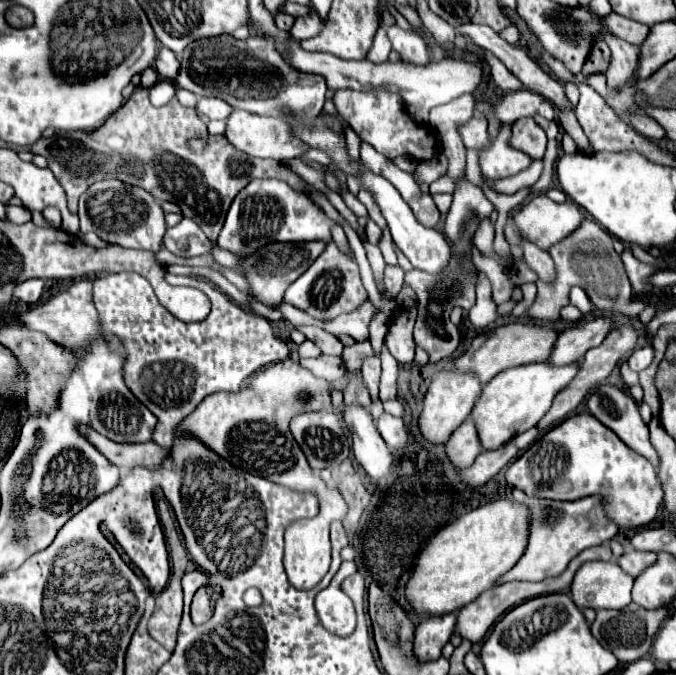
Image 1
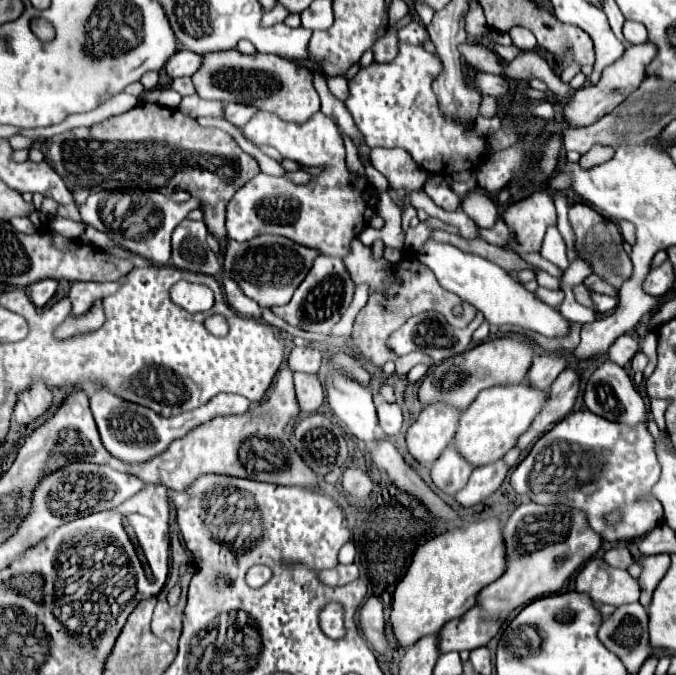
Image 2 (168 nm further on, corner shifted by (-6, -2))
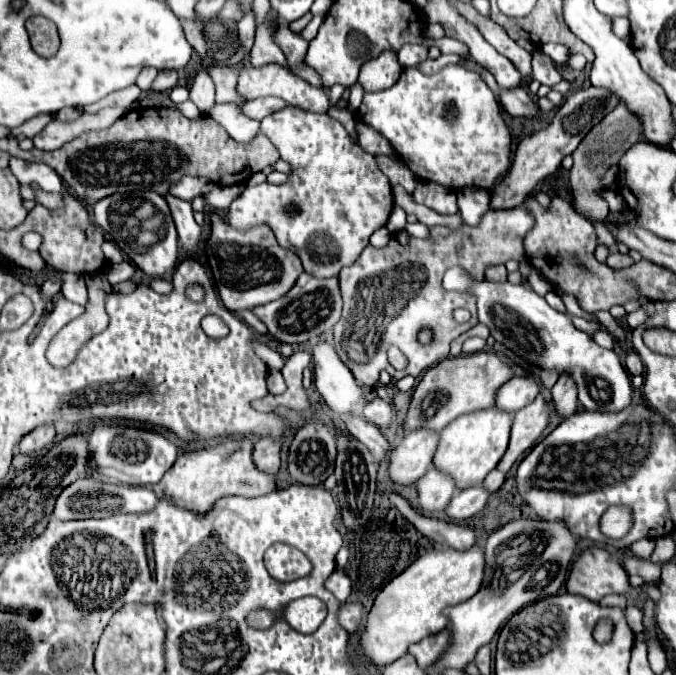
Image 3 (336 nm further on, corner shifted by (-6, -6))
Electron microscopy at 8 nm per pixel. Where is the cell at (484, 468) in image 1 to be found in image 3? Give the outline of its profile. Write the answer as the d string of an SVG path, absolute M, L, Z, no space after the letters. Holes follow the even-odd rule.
M481 485L469 487L465 491L457 491L453 495L453 501L447 505L445 513L451 521L465 521L485 507L487 497L489 497L489 493Z

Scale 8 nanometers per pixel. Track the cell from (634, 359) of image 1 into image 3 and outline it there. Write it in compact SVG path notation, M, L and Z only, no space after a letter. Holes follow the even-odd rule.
M629 353L627 359L625 359L625 365L627 365L627 371L631 375L641 375L643 373L643 363L641 363L641 359L639 359L637 353Z

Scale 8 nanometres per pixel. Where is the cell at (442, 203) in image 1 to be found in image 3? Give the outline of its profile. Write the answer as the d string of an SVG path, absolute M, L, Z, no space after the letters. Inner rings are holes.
M417 183L413 197L417 203L423 203L427 207L431 207L433 211L441 213L441 215L453 215L457 213L457 199L455 199L455 191L441 187L437 183Z

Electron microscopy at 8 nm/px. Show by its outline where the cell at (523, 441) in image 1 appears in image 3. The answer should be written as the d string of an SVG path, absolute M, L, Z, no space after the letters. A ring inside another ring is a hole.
M493 469L493 471L485 477L485 481L483 481L481 485L485 485L485 489L489 489L489 493L495 493L495 491L503 485L503 481L505 481L505 473Z

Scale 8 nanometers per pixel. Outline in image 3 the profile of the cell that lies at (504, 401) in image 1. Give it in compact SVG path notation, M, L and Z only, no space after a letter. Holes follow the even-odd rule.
M497 407L457 417L439 433L441 441L437 445L437 453L433 455L433 467L441 469L443 473L449 473L459 491L473 485L481 485L487 473L497 467L507 449L511 423L513 413L501 411Z

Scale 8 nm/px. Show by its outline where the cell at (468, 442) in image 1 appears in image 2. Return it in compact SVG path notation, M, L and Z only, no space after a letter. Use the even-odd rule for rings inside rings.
M451 443L433 463L431 477L441 491L455 495L467 483L471 471L473 465L469 465L469 461L465 461L465 457L461 457L461 453L457 453L455 445Z

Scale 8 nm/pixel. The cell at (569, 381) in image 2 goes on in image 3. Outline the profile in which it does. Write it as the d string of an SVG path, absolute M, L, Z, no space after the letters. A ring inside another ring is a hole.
M537 395L537 399L531 405L515 413L509 447L503 459L499 461L497 469L507 473L513 467L513 463L537 443L543 429L547 427L549 415L551 415L551 405L543 399L543 395Z

